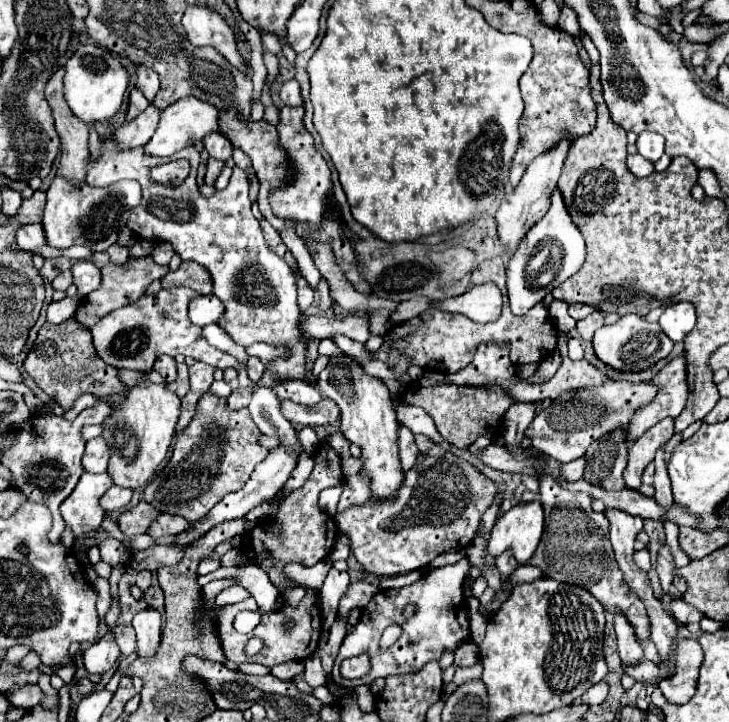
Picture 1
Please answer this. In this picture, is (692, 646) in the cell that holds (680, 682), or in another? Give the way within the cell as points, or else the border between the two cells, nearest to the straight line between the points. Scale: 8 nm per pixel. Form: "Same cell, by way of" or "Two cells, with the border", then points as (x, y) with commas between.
Same cell, by way of (683, 664)

